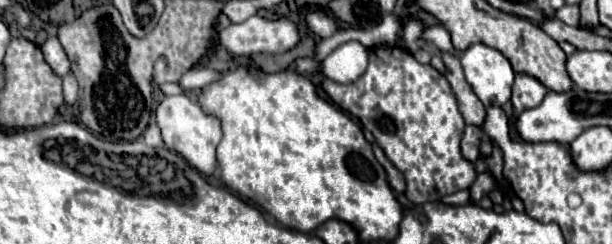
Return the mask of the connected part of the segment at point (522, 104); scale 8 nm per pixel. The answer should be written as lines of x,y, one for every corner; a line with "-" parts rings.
516,75
516,81
512,85
514,111
526,111
528,107
538,107
540,99
544,99
546,93
548,89
538,79
530,75

